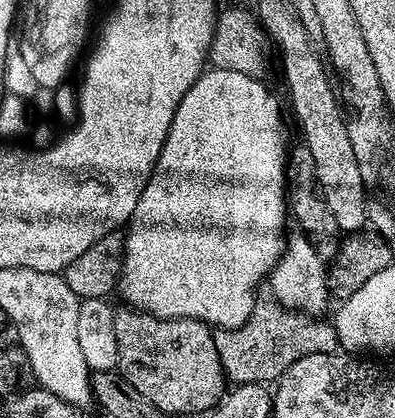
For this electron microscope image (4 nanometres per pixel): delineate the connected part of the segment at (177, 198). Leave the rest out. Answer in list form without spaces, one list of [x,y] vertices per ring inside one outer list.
[[[215,67],[214,69],[204,70],[199,76],[197,82],[191,86],[189,93],[185,93],[185,97],[181,97],[181,101],[177,105],[177,113],[173,113],[173,125],[169,129],[169,137],[165,141],[165,145],[161,149],[161,157],[157,161],[157,165],[153,169],[151,179],[145,185],[145,189],[141,193],[141,201],[137,201],[137,209],[133,209],[131,218],[125,227],[125,238],[127,241],[127,249],[123,258],[123,268],[119,274],[118,294],[123,294],[122,302],[128,307],[134,307],[137,311],[144,311],[146,315],[155,315],[159,319],[196,319],[202,323],[206,323],[215,329],[226,329],[229,327],[240,327],[245,325],[245,321],[249,317],[249,313],[253,309],[257,298],[257,292],[260,290],[259,282],[266,280],[270,276],[271,271],[275,268],[275,262],[283,256],[283,248],[285,246],[285,230],[287,219],[289,223],[289,192],[287,189],[287,156],[288,152],[285,148],[288,146],[287,139],[283,136],[283,115],[279,112],[279,99],[263,84],[262,78],[254,75],[246,75],[240,71],[230,71],[224,67]]]

